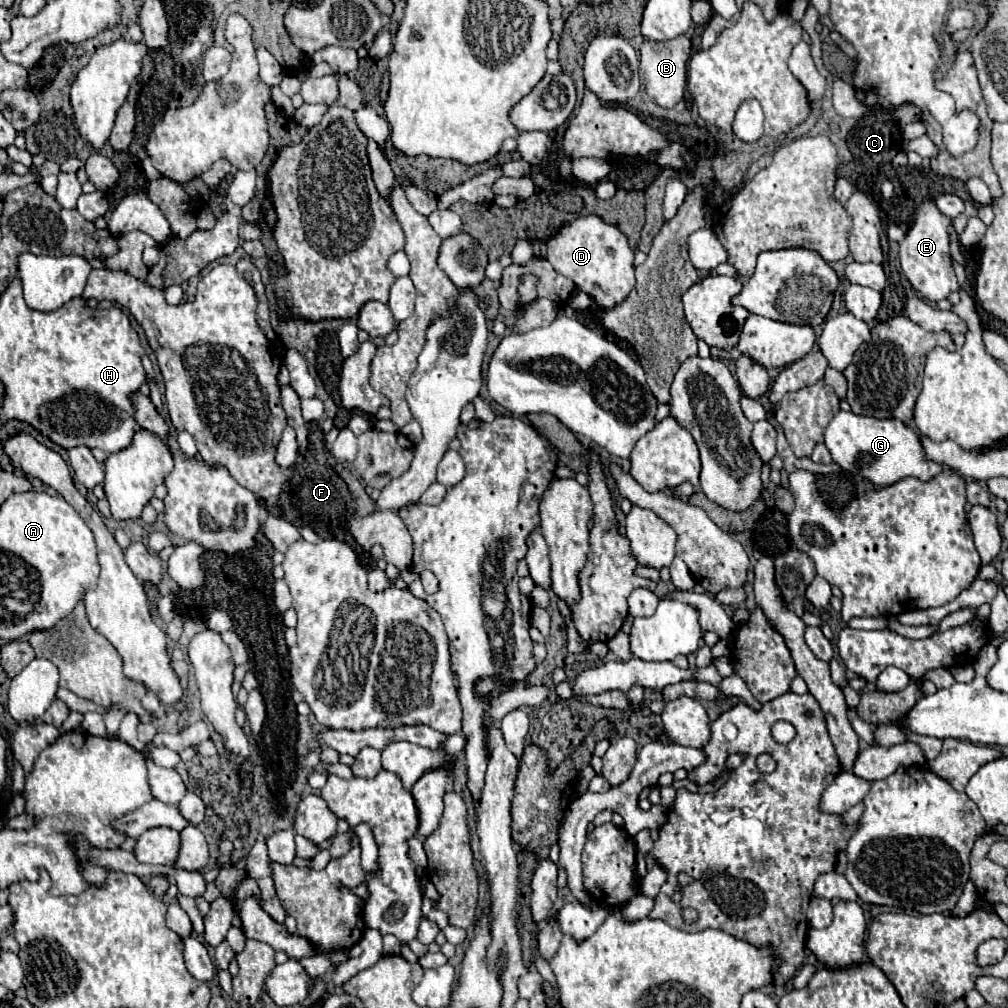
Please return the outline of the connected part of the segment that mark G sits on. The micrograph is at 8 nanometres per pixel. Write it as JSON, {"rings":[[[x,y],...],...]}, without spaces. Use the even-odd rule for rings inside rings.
{"rings":[[[841,410],[825,430],[825,446],[829,448],[831,458],[843,470],[861,474],[877,486],[889,486],[907,476],[931,480],[941,472],[941,466],[937,462],[925,460],[917,432],[899,420],[877,420],[871,416],[857,416],[853,412]]]}

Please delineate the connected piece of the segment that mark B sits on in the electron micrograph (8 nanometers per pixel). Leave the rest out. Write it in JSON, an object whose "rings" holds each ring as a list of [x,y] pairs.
{"rings":[[[681,34],[673,40],[665,42],[653,42],[645,40],[641,44],[641,64],[639,64],[639,76],[645,82],[645,90],[649,98],[663,106],[663,108],[673,108],[677,102],[684,98],[685,84],[687,84],[687,60],[691,56],[691,40]]]}

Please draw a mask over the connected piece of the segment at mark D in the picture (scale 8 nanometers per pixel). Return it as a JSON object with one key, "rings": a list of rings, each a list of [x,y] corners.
{"rings":[[[595,214],[579,218],[563,226],[547,242],[547,260],[555,272],[567,276],[577,284],[579,290],[589,294],[601,308],[613,308],[623,302],[631,288],[635,286],[633,274],[633,250],[627,244],[627,238],[611,224],[605,224]]]}

